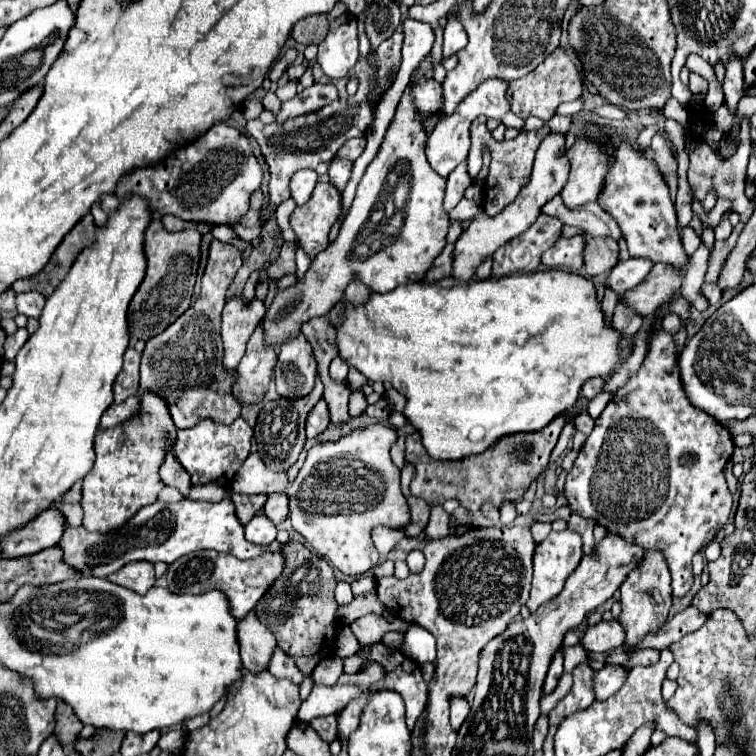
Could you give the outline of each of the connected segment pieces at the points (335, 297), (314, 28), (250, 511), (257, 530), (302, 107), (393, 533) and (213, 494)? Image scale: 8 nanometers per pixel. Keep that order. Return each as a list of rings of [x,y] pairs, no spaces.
[[[405,92],[377,156],[367,166],[365,176],[359,182],[355,200],[343,220],[343,226],[341,226],[337,238],[313,260],[305,278],[301,278],[291,288],[279,290],[277,296],[273,298],[273,304],[263,318],[269,344],[281,344],[289,336],[295,336],[301,330],[303,322],[307,322],[315,316],[329,314],[329,310],[343,298],[343,290],[353,280],[355,274],[373,292],[379,292],[379,294],[391,292],[401,284],[411,284],[411,282],[417,282],[419,278],[423,278],[423,274],[429,270],[431,262],[441,254],[441,250],[445,246],[447,228],[449,228],[449,216],[443,212],[443,206],[441,206],[445,178],[441,178],[429,166],[429,162],[425,158],[425,140],[427,140],[427,136],[421,128],[417,108],[411,102],[409,94]]]
[[[337,2],[333,6],[333,10],[325,12],[325,14],[315,14],[315,16],[309,16],[305,20],[299,20],[291,32],[291,36],[301,42],[301,44],[319,44],[323,42],[327,30],[329,30],[329,24],[339,18],[341,14],[347,14],[347,6],[343,2]]]
[[[235,492],[231,494],[231,498],[235,502],[239,522],[243,524],[247,524],[265,506],[265,500],[267,500],[265,494],[235,494]]]
[[[265,514],[255,516],[247,526],[245,526],[245,538],[253,544],[271,544],[277,536],[275,524],[271,524]]]
[[[313,84],[311,88],[301,90],[295,98],[281,104],[281,110],[277,114],[277,124],[283,124],[291,118],[297,118],[309,112],[317,112],[323,106],[335,102],[337,98],[339,96],[337,96],[335,84]]]
[[[377,526],[373,530],[373,542],[375,542],[375,548],[379,550],[379,554],[385,558],[389,554],[391,548],[395,548],[399,544],[399,540],[405,538],[405,532],[403,530],[391,530],[391,528],[381,528]]]
[[[203,484],[203,486],[191,486],[191,492],[187,498],[191,500],[209,500],[217,502],[229,494],[229,488],[219,486],[219,484]]]

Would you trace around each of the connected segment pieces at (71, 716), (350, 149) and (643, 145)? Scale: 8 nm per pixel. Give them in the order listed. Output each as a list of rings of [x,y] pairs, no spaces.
[[[63,700],[57,704],[57,714],[55,714],[55,718],[57,718],[55,734],[59,736],[59,740],[61,740],[63,744],[73,744],[75,738],[77,738],[77,734],[79,734],[81,728],[83,728],[83,722],[79,722],[77,714],[73,712],[73,708],[71,708],[67,702],[63,702]]]
[[[351,138],[337,150],[337,158],[347,158],[355,162],[363,150],[365,150],[365,138]]]
[[[644,128],[637,139],[638,148],[640,150],[643,150],[643,152],[649,150],[650,142],[656,132],[657,128],[647,128],[647,129]]]

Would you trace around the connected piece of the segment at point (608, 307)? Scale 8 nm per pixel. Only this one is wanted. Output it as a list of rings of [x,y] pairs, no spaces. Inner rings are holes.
[[[607,288],[604,293],[604,297],[601,302],[601,307],[603,312],[605,312],[605,318],[607,318],[607,322],[611,322],[613,318],[613,312],[615,306],[618,302],[619,296],[611,289]]]

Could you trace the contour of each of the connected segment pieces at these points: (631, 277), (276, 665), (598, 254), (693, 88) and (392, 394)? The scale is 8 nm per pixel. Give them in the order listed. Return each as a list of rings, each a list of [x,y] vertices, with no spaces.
[[[629,258],[625,262],[619,262],[611,270],[607,278],[607,286],[611,286],[621,296],[627,290],[639,286],[647,278],[651,268],[653,268],[653,262],[647,258]]]
[[[275,650],[275,654],[273,654],[273,658],[271,658],[271,668],[269,668],[269,672],[275,676],[275,678],[287,678],[287,680],[291,680],[293,684],[297,684],[297,686],[301,686],[301,682],[303,682],[303,674],[299,672],[299,668],[295,666],[295,662],[293,662],[293,658],[291,656],[287,656],[283,650]]]
[[[611,238],[587,240],[587,248],[585,248],[587,276],[597,276],[597,274],[609,272],[617,262],[619,262],[617,242],[611,242]]]
[[[691,72],[691,76],[689,76],[689,89],[695,95],[705,95],[708,89],[708,82],[703,76],[699,76],[697,72]]]
[[[390,388],[386,391],[385,397],[387,398],[389,405],[395,411],[402,412],[406,406],[406,398],[399,393],[396,389]]]

